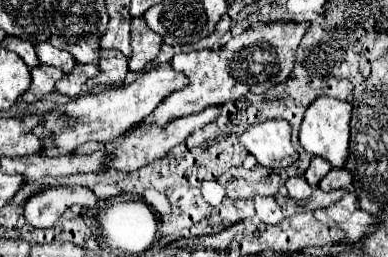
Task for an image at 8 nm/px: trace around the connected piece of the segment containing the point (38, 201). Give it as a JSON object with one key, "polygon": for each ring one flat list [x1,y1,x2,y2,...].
{"polygon":[[49,187,37,195,33,195,25,207,23,217,27,223,39,229,53,227,65,209,79,205,79,207,95,207,97,197,87,187]]}

